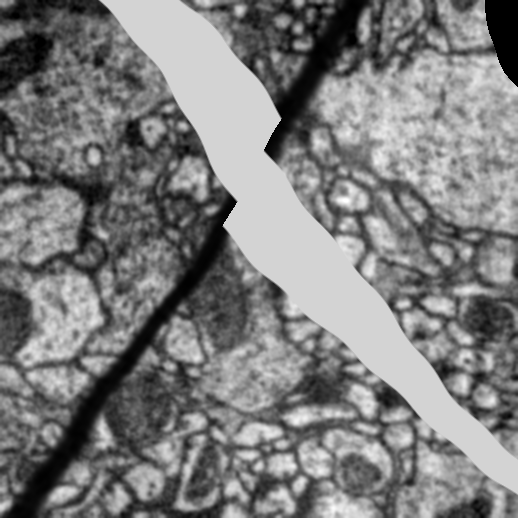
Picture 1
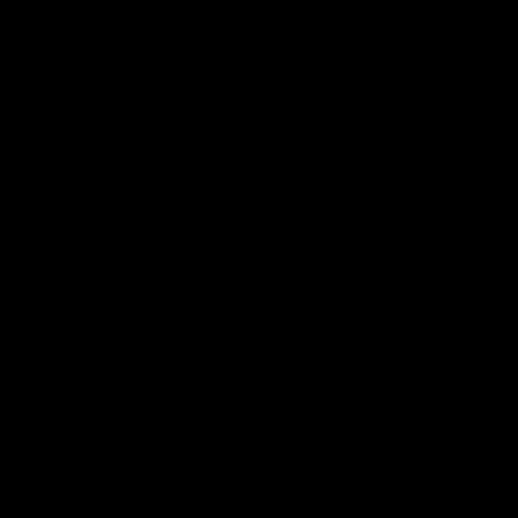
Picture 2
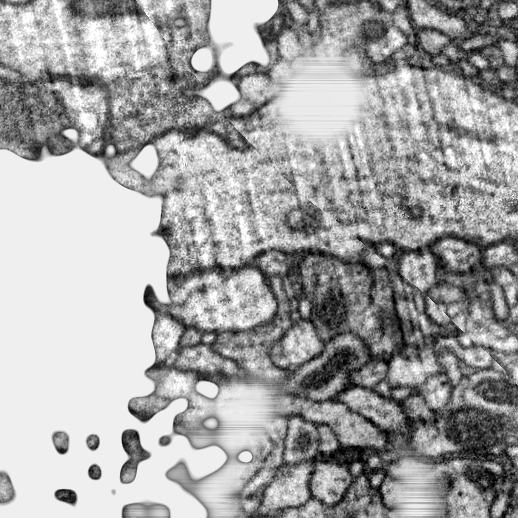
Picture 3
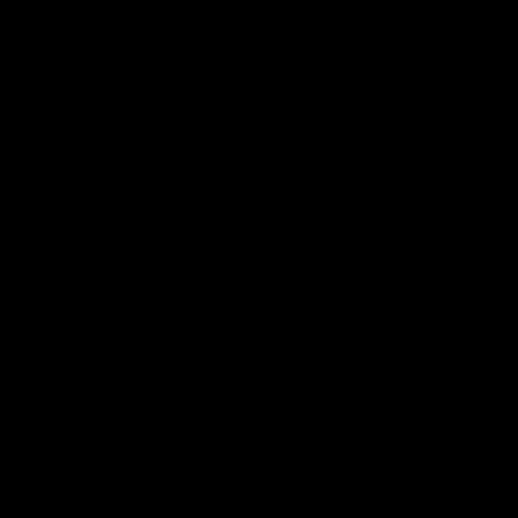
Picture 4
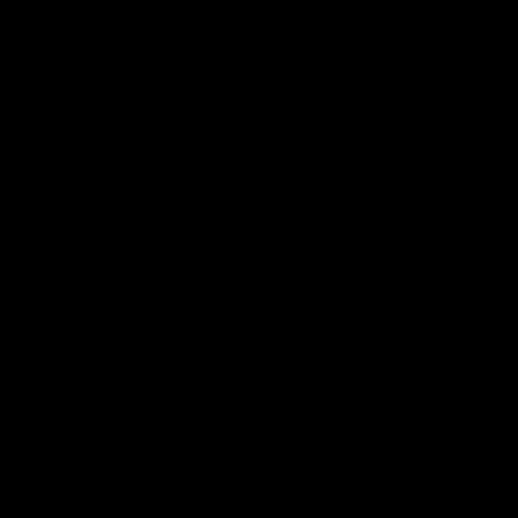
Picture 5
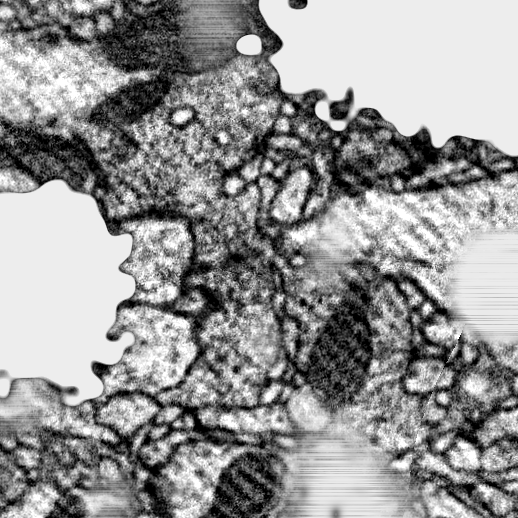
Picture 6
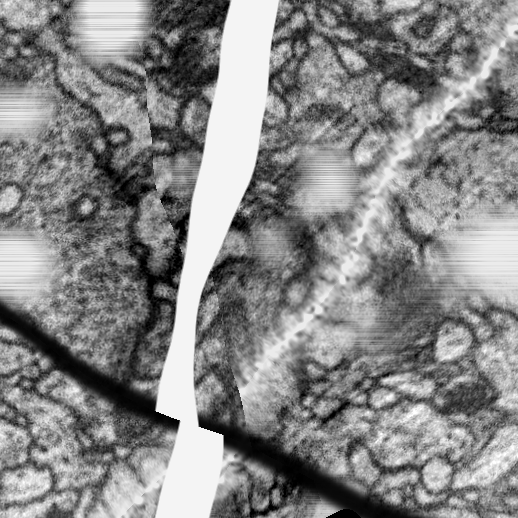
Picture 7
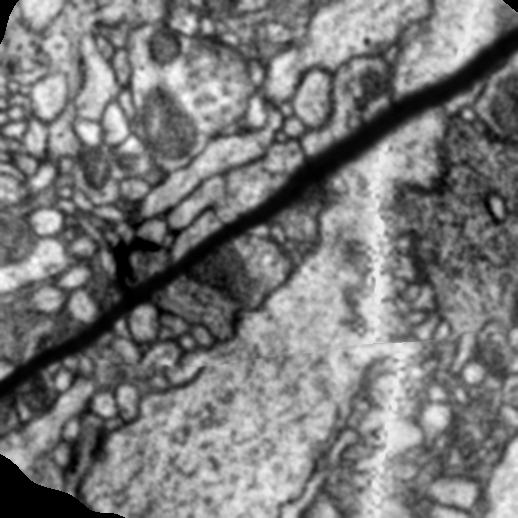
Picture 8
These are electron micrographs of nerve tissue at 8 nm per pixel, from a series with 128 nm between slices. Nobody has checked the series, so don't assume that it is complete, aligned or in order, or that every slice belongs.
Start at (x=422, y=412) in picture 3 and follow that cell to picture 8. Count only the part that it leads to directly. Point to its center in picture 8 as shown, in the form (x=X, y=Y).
(x=48, y=299)

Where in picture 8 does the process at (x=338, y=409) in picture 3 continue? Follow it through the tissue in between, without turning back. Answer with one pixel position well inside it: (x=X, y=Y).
(x=224, y=152)

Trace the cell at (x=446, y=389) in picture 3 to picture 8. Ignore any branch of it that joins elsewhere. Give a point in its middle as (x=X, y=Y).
(x=86, y=310)

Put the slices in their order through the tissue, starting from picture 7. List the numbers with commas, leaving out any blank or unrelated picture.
7, 1, 6, 8, 3

